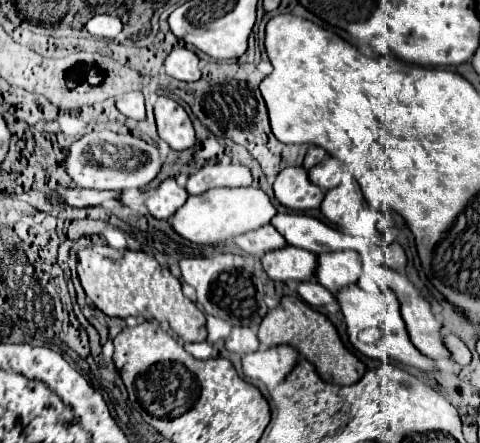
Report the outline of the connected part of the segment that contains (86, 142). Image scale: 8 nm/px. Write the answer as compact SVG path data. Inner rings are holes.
M112 130L88 132L68 150L68 174L76 186L96 190L144 190L160 172L162 160L154 144L132 134L118 134Z

